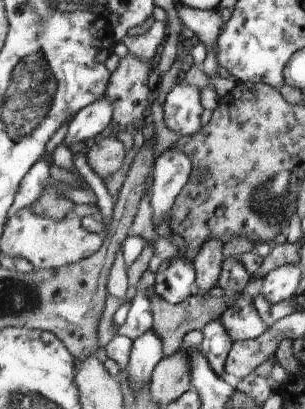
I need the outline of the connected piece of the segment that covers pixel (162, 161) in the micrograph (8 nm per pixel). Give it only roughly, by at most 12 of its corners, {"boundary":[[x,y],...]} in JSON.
{"boundary":[[168,148],[157,157],[151,188],[156,225],[188,184],[192,159]]}

